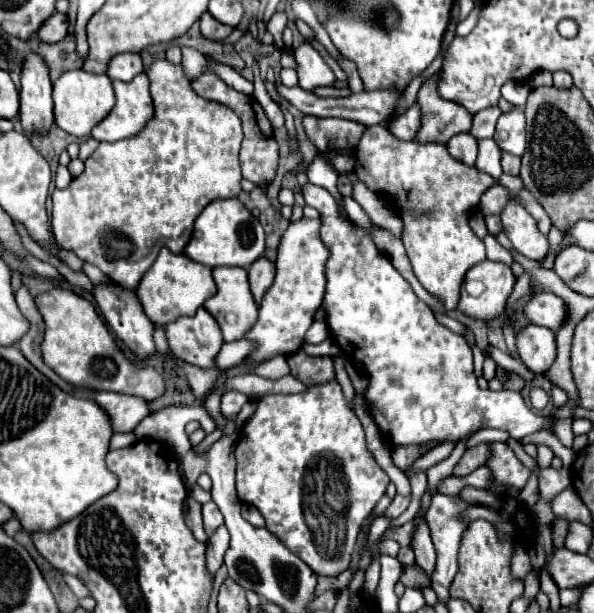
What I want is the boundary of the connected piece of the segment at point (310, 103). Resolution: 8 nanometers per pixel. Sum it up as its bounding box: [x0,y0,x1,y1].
[277,85,401,125]

